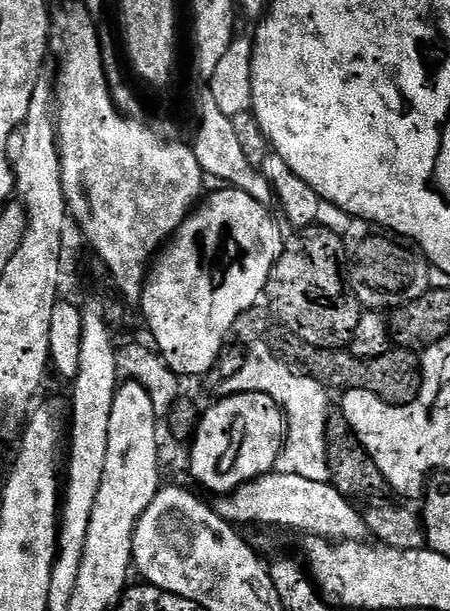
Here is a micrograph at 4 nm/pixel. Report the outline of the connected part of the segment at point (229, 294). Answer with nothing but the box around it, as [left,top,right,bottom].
[140,187,286,379]

